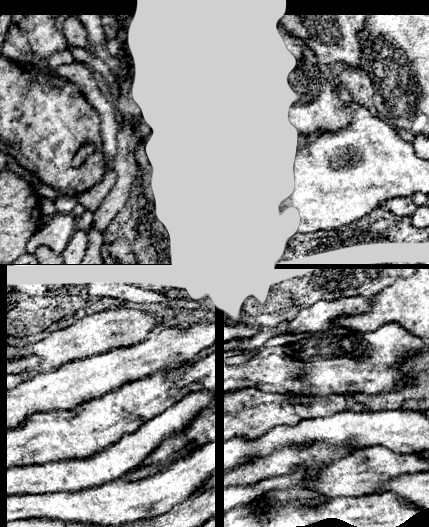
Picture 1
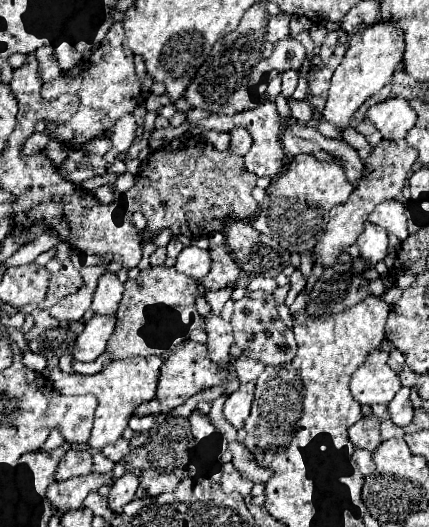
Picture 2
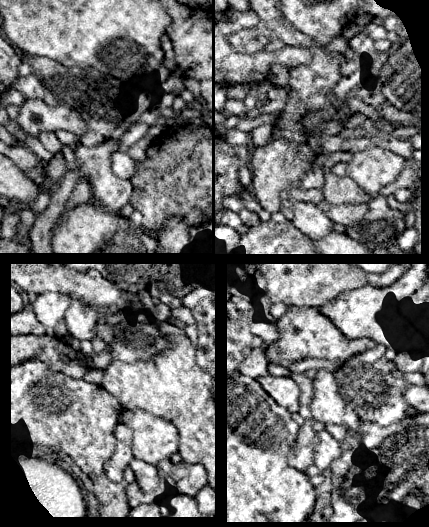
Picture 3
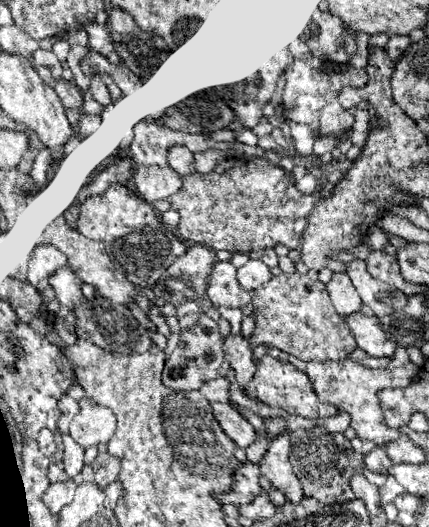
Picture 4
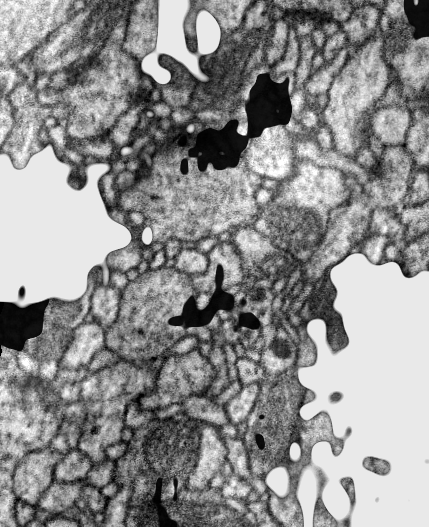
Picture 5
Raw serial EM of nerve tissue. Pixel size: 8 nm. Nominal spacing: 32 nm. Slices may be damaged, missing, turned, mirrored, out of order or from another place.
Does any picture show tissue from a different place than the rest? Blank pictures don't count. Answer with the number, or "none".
1

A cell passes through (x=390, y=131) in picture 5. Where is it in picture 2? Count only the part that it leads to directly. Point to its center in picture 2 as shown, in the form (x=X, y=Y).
(x=392, y=117)

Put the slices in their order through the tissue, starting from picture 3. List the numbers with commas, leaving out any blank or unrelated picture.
3, 2, 4, 5

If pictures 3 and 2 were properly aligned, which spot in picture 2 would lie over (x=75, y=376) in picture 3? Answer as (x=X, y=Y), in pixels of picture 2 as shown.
(x=406, y=286)

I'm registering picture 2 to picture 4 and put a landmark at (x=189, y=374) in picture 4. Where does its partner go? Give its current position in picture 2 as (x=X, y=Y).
(x=271, y=351)

